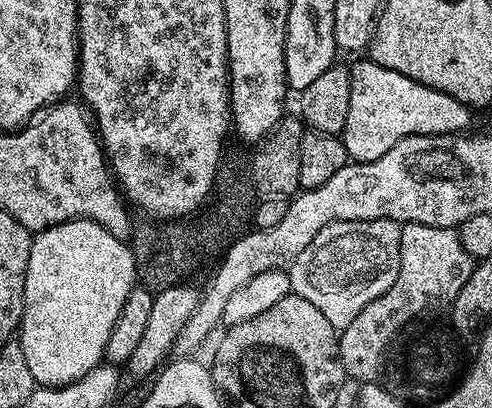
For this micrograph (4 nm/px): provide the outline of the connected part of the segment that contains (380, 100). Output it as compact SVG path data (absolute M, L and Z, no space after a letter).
M365 60L351 63L350 73L350 112L346 112L342 141L351 161L378 160L378 156L386 156L386 152L390 152L390 148L406 136L459 134L471 127L468 125L472 122L473 111L469 107L454 100L454 96L446 96L446 92L438 92L426 84L418 84L418 80L410 80L410 76L402 76L402 72L394 72L390 68L382 68L382 64Z

